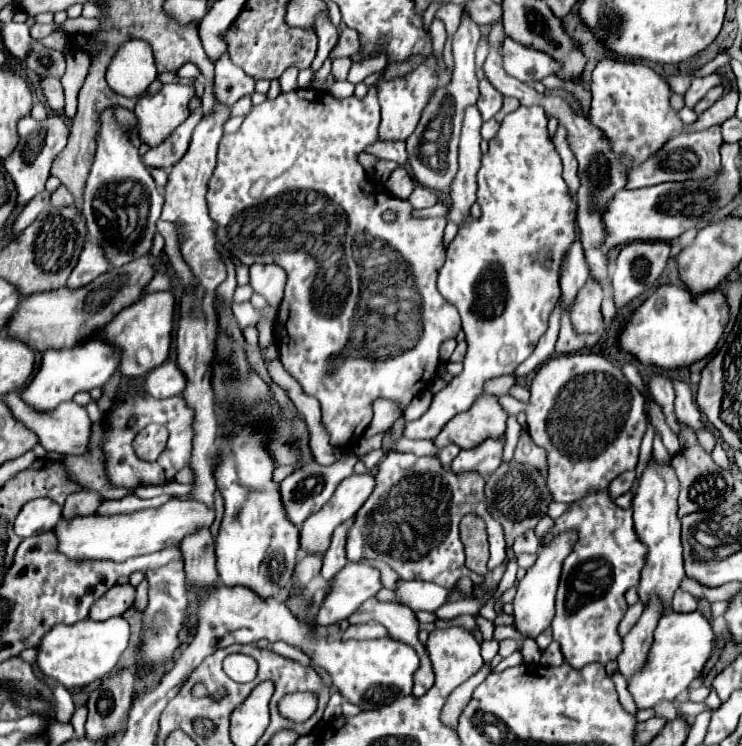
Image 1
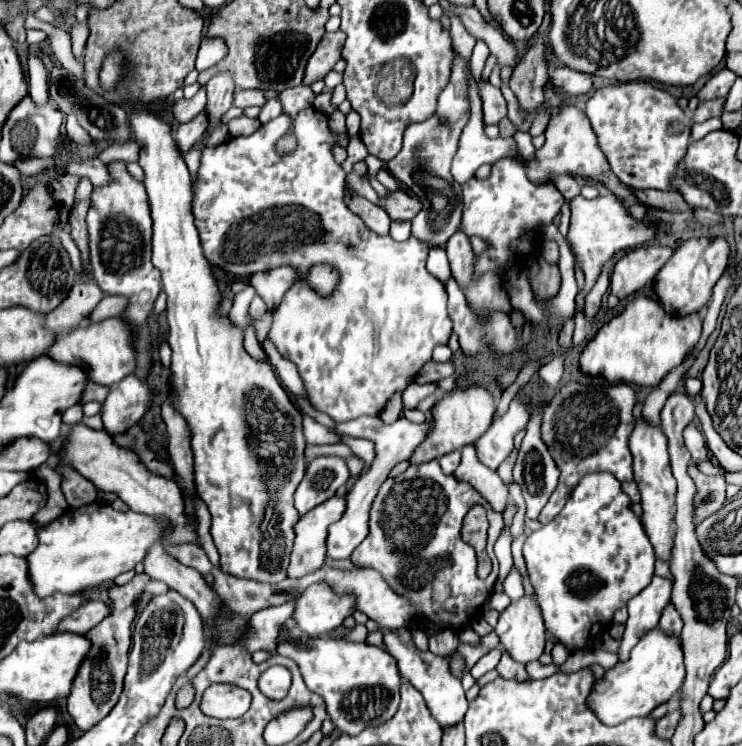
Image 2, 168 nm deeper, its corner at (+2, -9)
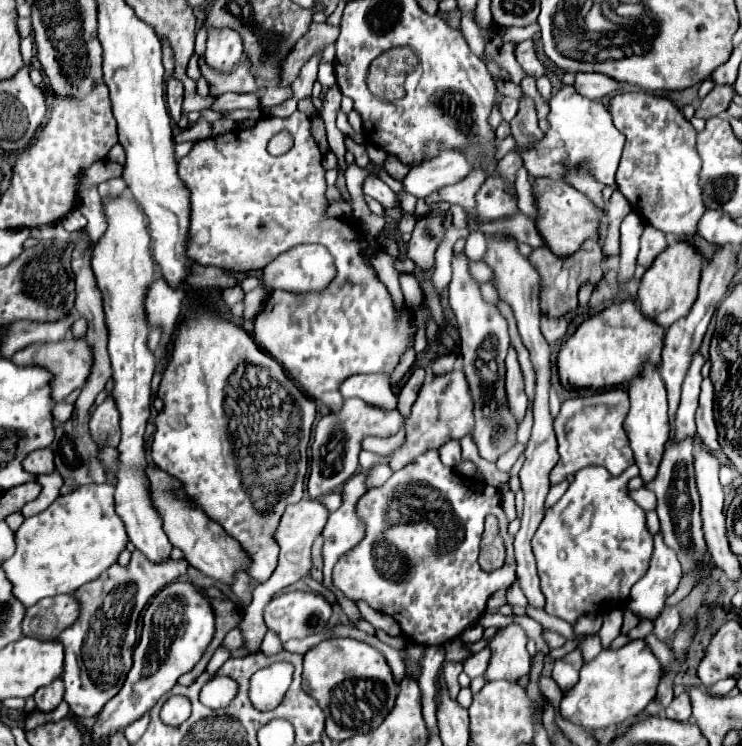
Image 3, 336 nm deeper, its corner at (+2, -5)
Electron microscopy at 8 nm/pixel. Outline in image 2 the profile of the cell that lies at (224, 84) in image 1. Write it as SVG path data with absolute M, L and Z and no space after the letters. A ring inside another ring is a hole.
M235 90L233 104L239 106L239 108L247 108L247 106L263 106L263 104L265 104L263 90Z

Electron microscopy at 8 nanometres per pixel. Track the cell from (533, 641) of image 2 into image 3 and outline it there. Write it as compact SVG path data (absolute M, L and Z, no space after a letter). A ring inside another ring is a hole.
M509 624L501 632L497 632L489 644L491 662L487 666L487 672L483 674L485 682L507 680L517 684L519 678L529 674L531 656L525 644L527 644L527 634L517 624Z

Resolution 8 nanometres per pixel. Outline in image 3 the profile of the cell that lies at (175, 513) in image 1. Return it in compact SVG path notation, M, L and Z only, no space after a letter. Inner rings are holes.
M111 484L81 486L73 494L59 496L47 510L19 526L15 544L15 554L1 568L13 584L13 598L25 608L47 596L73 594L79 586L99 578L127 546L125 524L115 512Z

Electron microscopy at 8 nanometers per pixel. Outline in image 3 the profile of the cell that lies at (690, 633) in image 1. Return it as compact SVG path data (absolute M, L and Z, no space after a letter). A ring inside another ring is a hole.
M631 640L619 650L601 650L597 658L583 664L579 684L563 694L559 714L561 718L589 730L623 724L637 716L655 698L661 670L659 660L643 640Z

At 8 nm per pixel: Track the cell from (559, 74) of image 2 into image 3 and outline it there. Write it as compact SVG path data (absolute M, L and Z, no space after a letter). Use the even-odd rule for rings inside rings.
M579 72L575 78L575 90L591 100L603 100L605 96L617 94L621 88L619 82L607 78L607 74L583 74Z

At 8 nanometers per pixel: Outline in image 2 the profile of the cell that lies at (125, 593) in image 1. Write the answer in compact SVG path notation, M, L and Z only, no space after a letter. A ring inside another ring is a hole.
M89 600L83 604L77 612L73 612L69 618L65 618L59 624L59 632L75 632L75 634L87 634L91 628L95 628L103 618L109 614L109 606L101 600Z

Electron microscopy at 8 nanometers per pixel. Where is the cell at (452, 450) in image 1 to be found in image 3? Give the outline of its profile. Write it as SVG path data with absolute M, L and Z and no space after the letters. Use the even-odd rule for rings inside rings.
M459 440L455 442L445 442L441 448L439 448L439 454L441 454L441 460L445 466L455 466L461 462L461 446L459 446Z

